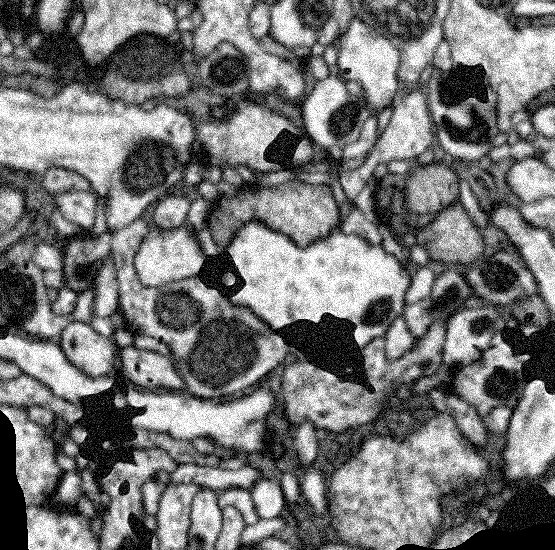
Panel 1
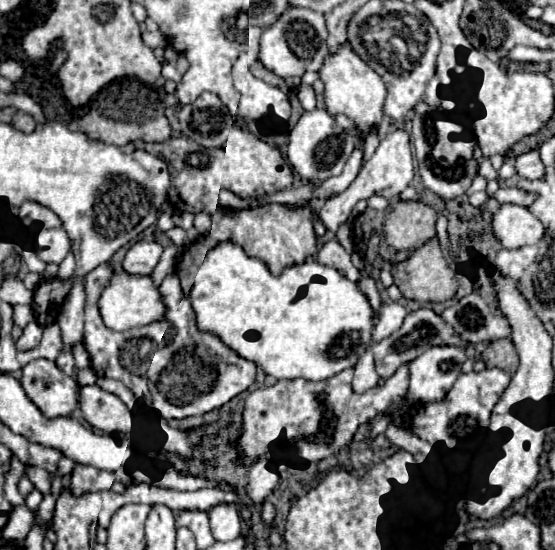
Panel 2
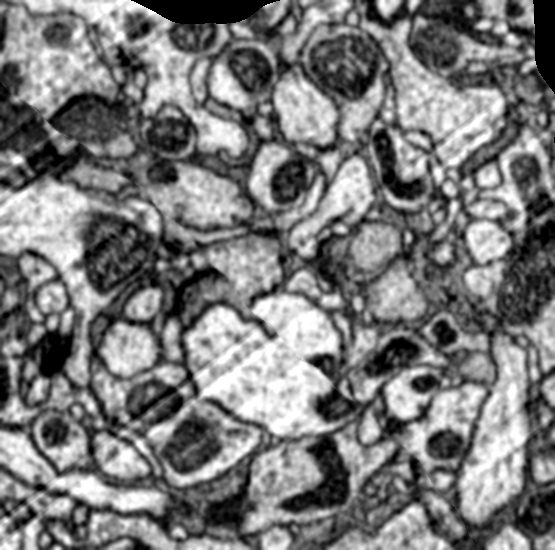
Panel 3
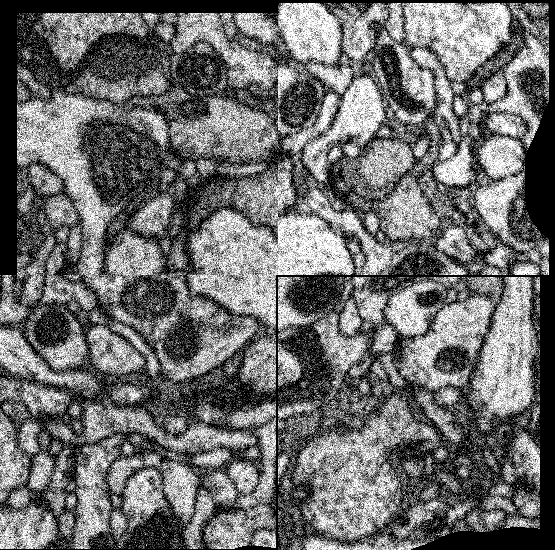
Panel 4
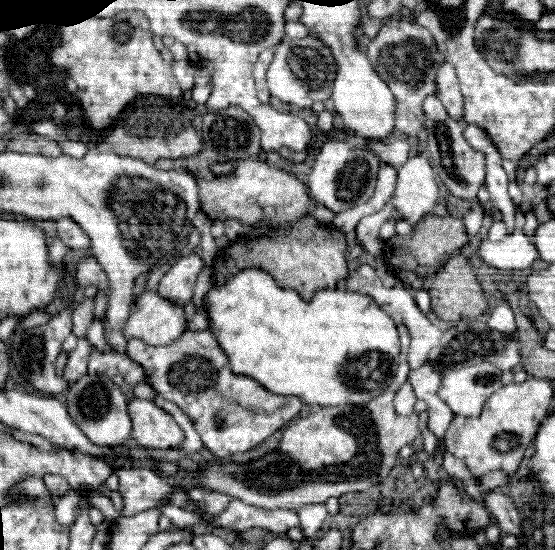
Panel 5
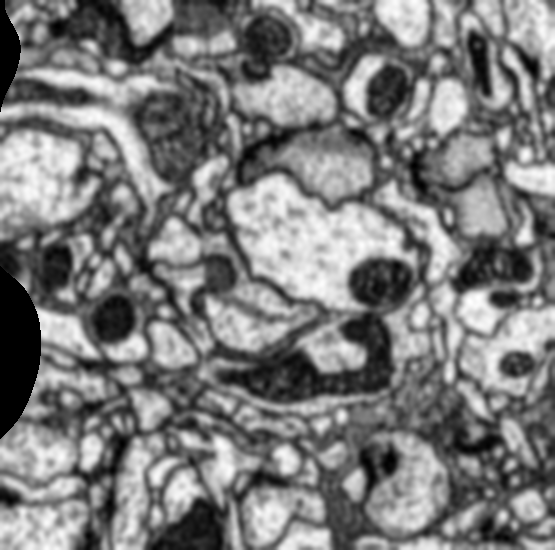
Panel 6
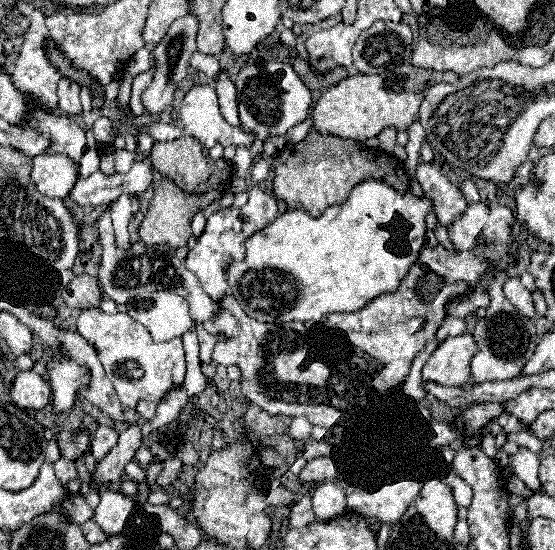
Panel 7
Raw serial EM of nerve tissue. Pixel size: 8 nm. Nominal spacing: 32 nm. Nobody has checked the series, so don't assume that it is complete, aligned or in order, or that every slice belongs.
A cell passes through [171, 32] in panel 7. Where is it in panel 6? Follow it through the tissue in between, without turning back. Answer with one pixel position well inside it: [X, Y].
[496, 89]

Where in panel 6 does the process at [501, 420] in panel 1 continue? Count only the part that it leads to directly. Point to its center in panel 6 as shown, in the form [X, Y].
[498, 404]

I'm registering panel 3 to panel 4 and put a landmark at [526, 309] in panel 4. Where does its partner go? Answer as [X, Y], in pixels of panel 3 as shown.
[519, 397]

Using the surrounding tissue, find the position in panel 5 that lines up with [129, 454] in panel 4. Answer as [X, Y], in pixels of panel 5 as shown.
[167, 529]

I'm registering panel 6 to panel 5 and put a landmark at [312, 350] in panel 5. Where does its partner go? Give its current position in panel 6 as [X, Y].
[332, 258]

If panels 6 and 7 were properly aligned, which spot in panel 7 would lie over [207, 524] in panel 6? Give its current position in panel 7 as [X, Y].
[409, 540]

